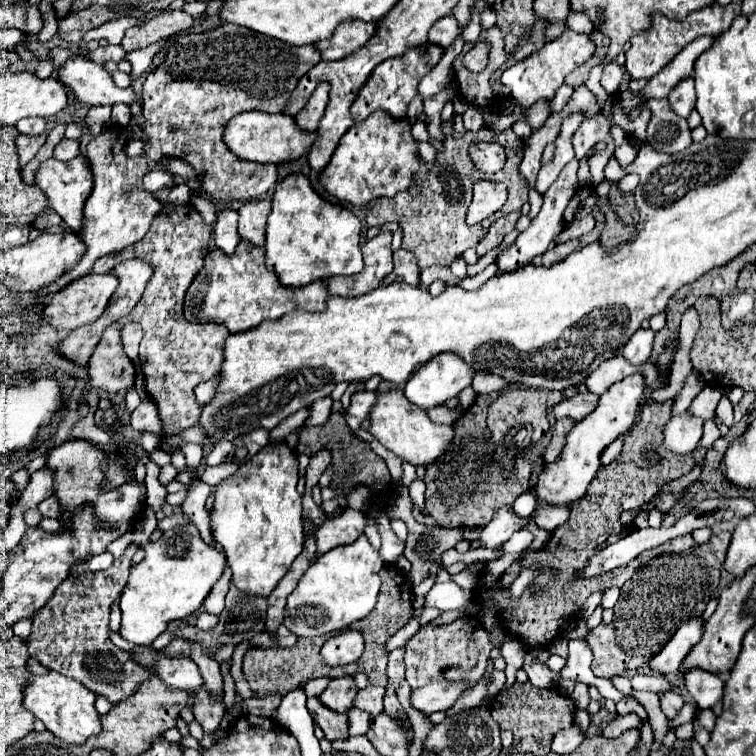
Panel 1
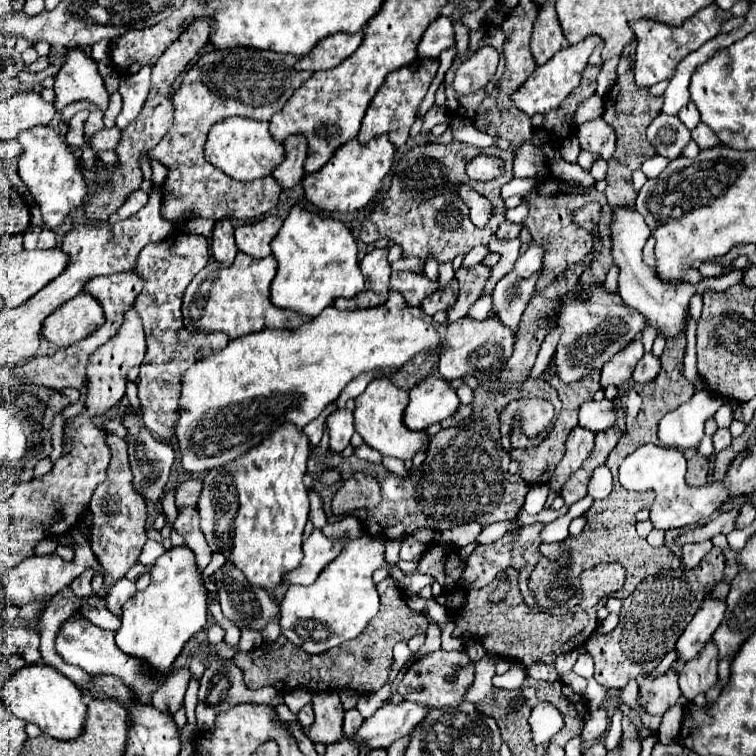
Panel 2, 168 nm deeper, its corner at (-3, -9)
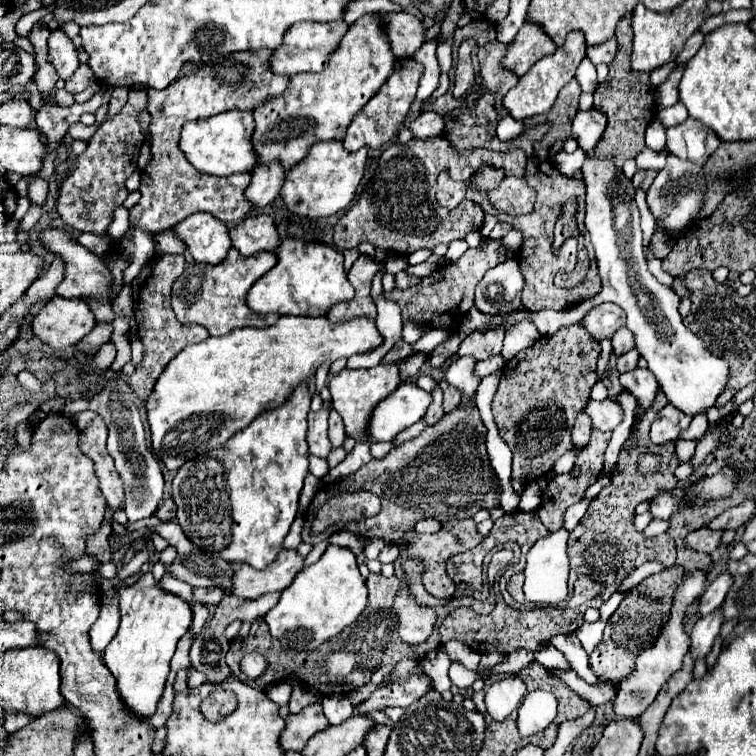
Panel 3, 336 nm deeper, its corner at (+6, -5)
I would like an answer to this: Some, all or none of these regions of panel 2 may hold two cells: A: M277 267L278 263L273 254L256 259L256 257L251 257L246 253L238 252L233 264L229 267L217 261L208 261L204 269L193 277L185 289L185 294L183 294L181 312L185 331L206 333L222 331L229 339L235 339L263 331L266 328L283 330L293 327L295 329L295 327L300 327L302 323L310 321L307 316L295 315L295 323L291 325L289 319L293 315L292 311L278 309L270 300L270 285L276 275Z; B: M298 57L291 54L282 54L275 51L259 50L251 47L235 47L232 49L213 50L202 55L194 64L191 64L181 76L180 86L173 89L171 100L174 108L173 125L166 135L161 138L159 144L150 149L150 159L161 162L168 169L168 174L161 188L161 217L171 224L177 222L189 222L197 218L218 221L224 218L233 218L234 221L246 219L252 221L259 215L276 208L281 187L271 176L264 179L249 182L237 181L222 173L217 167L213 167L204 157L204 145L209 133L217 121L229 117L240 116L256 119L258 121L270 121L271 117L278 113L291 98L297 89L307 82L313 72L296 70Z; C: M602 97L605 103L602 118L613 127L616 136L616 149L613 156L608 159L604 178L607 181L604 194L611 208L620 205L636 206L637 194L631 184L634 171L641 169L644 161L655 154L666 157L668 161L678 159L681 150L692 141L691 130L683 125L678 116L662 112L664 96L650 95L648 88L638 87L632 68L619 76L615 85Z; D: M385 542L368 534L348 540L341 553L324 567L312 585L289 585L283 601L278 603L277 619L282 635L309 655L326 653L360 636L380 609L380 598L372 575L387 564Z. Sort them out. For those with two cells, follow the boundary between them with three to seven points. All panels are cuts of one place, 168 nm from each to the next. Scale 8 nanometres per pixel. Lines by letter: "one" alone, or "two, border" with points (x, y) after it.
A: one
B: one
C: two, border (661, 111), (645, 131), (646, 139), (656, 153)
D: one

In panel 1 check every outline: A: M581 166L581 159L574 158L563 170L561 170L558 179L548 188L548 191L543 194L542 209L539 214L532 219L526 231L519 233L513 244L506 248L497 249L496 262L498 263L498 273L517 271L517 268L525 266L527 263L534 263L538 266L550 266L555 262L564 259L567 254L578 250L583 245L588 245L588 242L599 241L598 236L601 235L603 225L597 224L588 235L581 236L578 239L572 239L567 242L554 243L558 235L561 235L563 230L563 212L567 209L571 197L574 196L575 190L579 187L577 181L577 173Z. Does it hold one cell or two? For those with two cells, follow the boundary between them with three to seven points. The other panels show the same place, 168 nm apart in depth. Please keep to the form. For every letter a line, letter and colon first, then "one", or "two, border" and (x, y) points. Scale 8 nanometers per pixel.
A: two, border (554, 243), (543, 253), (532, 261)

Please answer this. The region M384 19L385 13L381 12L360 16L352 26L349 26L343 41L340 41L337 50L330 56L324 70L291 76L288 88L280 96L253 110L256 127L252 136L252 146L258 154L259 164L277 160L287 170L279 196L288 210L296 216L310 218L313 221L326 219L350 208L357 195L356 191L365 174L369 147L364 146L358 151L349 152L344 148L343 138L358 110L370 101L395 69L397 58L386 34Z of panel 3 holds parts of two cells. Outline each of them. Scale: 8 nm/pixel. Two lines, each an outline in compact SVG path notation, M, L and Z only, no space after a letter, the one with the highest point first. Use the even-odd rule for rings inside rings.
M381 12L360 16L352 26L349 26L343 41L340 41L337 50L330 56L329 63L324 70L302 72L291 76L288 88L280 96L266 101L253 110L256 127L252 136L252 146L258 154L259 164L277 160L282 163L284 169L289 170L296 164L300 164L300 161L303 161L304 157L311 152L311 147L319 142L343 140L352 118L362 106L370 101L395 69L397 58L386 34L384 19L385 13Z
M343 140L322 141L311 147L311 152L300 164L287 170L284 186L280 194L289 211L311 220L326 219L330 215L344 212L350 208L363 181L369 147L349 152L344 148Z

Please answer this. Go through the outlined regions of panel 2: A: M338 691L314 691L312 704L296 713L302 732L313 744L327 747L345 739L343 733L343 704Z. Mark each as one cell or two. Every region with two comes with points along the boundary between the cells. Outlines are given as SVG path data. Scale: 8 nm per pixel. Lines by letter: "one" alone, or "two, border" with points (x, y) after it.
A: two, border (312, 704), (313, 720), (307, 726), (302, 727)

